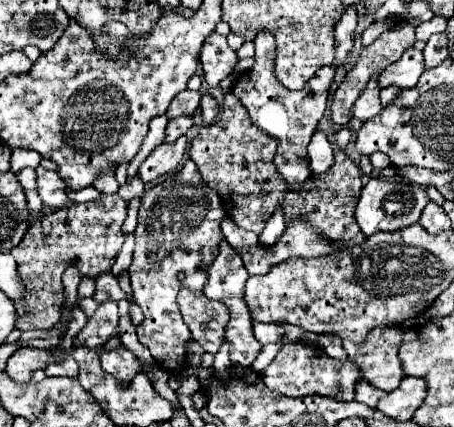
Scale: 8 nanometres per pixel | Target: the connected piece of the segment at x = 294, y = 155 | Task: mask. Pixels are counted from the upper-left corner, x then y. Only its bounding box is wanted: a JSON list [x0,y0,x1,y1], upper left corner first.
[232,33,335,187]

